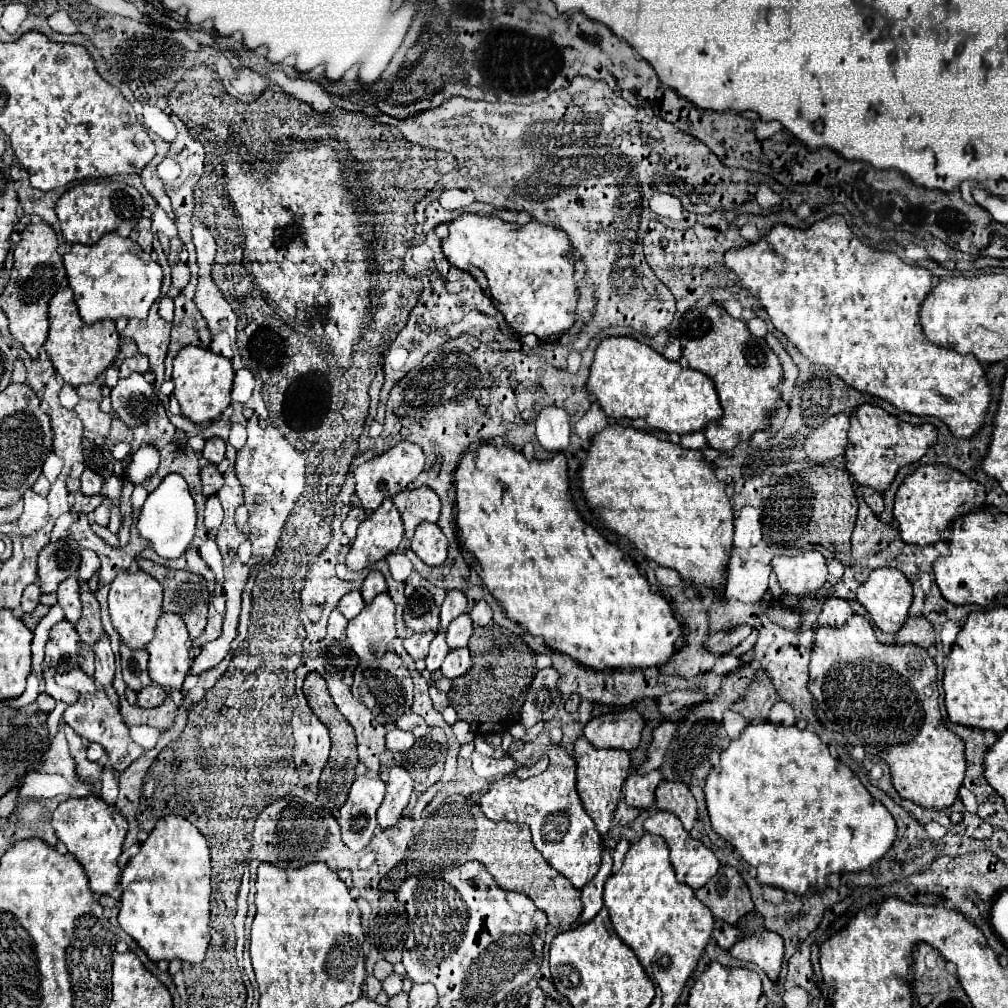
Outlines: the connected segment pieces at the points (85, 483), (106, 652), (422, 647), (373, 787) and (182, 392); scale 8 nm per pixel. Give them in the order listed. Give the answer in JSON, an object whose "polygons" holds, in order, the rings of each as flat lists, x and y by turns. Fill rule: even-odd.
{"polygons":[[[85,470,81,474,81,492,91,496,91,494,101,494,101,490,103,490,101,478,93,470]],[[103,632,99,636,99,640,93,644,93,652,95,652,95,682,101,688,107,688,113,682,113,674,115,674,115,658,111,652,111,644,109,644,109,634]],[[435,632,409,634,409,636,403,640,403,646,405,646,405,650,409,652,409,656,411,656,413,660,421,660,421,658,425,658,425,654,429,652,429,644,431,644,433,638,435,638]],[[367,774,355,778,347,802,339,810,339,826,343,842,351,850,361,850,369,844,377,830,377,808,383,802,385,782,373,780]],[[185,346,183,350,179,350,179,354,173,360,173,382,175,382,173,396,181,404,181,414,195,424,217,420,229,406,233,374,235,372,231,360,227,360,221,354,215,354,199,346]]]}

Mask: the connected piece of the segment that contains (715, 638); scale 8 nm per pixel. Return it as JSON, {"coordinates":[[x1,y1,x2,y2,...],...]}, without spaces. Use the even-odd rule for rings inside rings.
{"coordinates":[[749,624,735,626,735,628,729,628,729,630,721,630,721,632,711,634,711,638,707,638,705,648,707,648,709,652,715,652,715,654,727,654,727,652,731,652,741,640,745,640,749,634,751,634,751,626,749,626]]}

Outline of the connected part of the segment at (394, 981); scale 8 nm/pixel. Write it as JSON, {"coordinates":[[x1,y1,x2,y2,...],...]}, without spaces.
{"coordinates":[[399,974,387,976,387,978,383,980,383,990,385,990,389,996,399,994,399,992,401,992,401,986,403,986,403,982,401,982,401,976,399,976]]}

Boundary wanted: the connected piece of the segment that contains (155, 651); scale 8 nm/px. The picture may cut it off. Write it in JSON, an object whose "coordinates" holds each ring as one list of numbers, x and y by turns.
{"coordinates":[[173,612,161,614,155,636,147,644,149,676,155,684,163,686,165,690,181,688,191,666,187,642,189,632,183,618]]}

